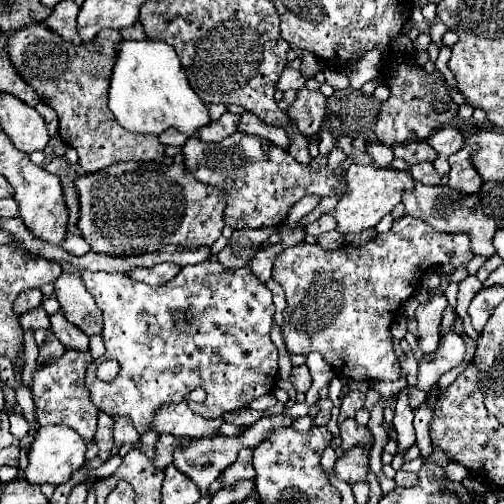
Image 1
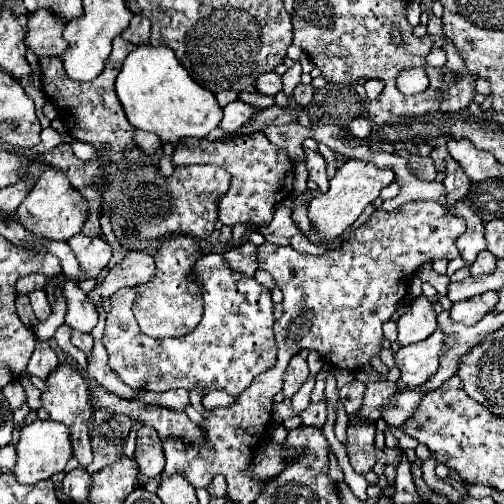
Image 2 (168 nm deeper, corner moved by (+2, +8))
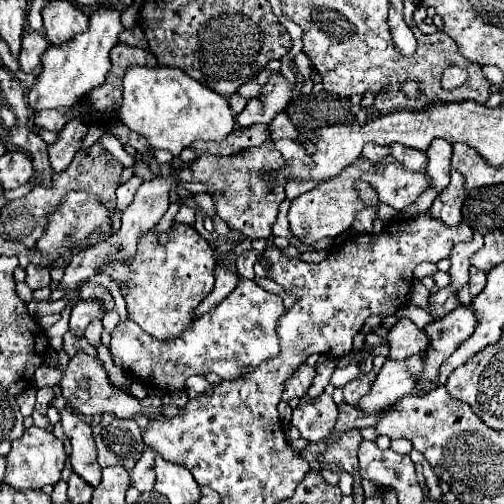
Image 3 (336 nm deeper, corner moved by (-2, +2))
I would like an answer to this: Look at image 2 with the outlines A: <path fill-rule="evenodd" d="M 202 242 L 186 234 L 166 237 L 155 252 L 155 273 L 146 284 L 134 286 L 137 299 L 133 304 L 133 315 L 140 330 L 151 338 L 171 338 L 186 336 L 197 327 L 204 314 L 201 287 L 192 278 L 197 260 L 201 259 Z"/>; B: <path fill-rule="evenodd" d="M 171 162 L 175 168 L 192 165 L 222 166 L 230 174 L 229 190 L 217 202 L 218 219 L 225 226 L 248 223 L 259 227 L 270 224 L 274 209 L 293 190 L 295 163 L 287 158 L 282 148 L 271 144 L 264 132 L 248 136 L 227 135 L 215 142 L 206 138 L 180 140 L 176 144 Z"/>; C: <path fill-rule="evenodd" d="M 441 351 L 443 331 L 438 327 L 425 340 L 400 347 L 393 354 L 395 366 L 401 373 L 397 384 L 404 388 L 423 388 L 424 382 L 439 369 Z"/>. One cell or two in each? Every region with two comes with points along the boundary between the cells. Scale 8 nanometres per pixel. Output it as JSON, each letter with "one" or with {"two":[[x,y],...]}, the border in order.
{"A":"one","B":"one","C":"one"}

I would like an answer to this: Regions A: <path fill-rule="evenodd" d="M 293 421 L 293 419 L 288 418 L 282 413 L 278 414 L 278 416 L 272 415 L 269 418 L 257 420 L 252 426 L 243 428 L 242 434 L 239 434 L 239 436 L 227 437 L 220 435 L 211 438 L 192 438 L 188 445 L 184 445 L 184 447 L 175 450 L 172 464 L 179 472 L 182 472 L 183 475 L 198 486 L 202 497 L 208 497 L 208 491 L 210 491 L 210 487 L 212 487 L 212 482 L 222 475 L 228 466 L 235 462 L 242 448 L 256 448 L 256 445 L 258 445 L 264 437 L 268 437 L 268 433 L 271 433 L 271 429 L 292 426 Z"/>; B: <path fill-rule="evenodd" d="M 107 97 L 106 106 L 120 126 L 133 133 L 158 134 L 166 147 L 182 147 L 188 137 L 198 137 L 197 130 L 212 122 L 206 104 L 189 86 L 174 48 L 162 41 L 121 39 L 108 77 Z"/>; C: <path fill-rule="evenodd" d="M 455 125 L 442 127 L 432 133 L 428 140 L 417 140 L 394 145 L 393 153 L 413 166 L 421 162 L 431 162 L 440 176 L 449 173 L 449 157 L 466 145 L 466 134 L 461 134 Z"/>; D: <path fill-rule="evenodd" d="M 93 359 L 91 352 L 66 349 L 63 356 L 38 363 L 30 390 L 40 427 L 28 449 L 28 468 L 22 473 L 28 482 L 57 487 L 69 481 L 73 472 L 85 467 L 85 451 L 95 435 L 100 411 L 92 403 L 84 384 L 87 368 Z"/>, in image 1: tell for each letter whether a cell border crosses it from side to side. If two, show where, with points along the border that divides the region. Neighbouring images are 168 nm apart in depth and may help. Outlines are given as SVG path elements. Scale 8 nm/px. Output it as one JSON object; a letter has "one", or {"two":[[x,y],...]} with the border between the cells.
{"A":"one","B":{"two":[[158,134],[173,126],[188,136]]},"C":{"two":[[427,140],[427,143],[437,154],[431,162]]},"D":{"two":[[40,427],[50,424],[68,425],[87,443]]}}

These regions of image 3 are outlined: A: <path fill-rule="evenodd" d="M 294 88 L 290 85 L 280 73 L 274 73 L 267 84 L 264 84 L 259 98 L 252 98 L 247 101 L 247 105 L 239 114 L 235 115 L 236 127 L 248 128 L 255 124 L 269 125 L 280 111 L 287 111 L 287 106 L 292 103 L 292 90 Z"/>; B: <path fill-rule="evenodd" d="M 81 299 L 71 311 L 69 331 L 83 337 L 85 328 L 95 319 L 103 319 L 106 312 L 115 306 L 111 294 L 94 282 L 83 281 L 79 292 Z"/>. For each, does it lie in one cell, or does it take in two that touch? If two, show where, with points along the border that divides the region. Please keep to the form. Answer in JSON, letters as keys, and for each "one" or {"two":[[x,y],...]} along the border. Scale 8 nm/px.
{"A":"one","B":{"two":[[81,298],[98,297],[106,311]]}}

